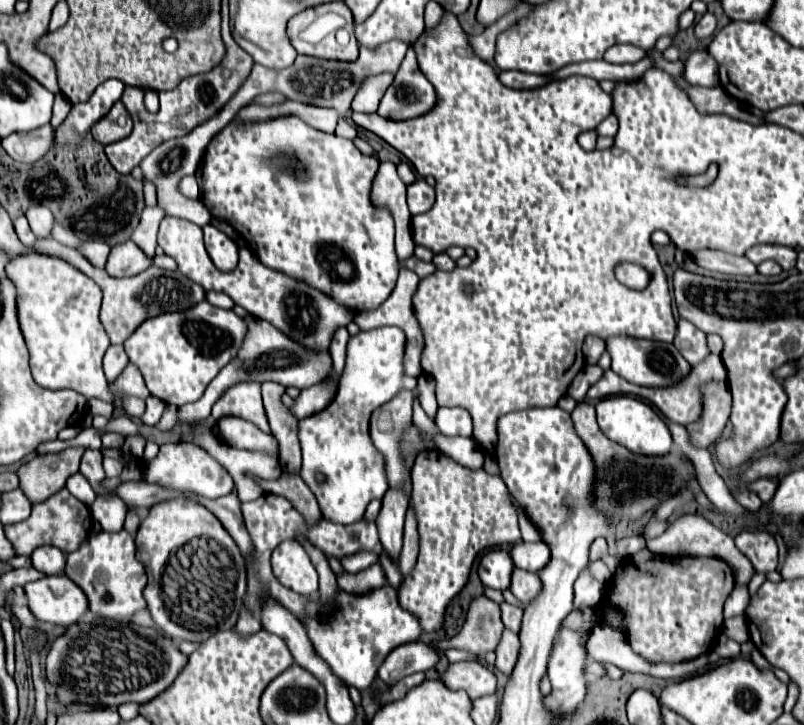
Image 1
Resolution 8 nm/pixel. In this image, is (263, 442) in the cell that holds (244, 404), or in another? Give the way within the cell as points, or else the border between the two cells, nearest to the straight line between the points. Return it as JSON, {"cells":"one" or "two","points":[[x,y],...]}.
{"cells":"two","points":[[214,425],[223,417],[240,417],[245,419],[245,421],[250,421],[264,433],[273,435]]}

